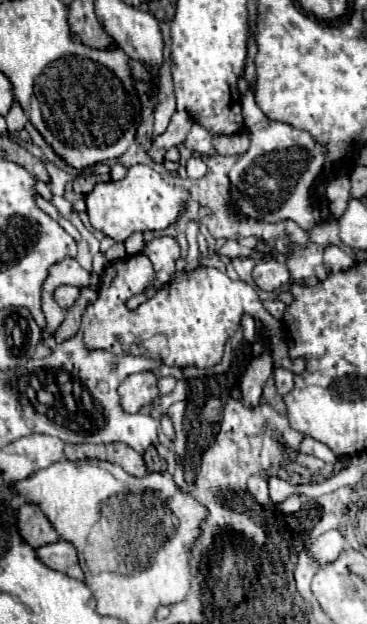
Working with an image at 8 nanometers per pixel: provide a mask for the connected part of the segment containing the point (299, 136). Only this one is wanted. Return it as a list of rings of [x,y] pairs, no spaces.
[[[250,89],[242,95],[244,125],[250,131],[250,147],[238,157],[230,169],[230,205],[234,207],[234,219],[256,219],[264,223],[278,223],[292,219],[306,233],[314,227],[314,215],[310,209],[308,189],[318,177],[324,165],[322,147],[310,137],[310,133],[294,129],[286,123],[276,123],[264,117],[254,103]]]

